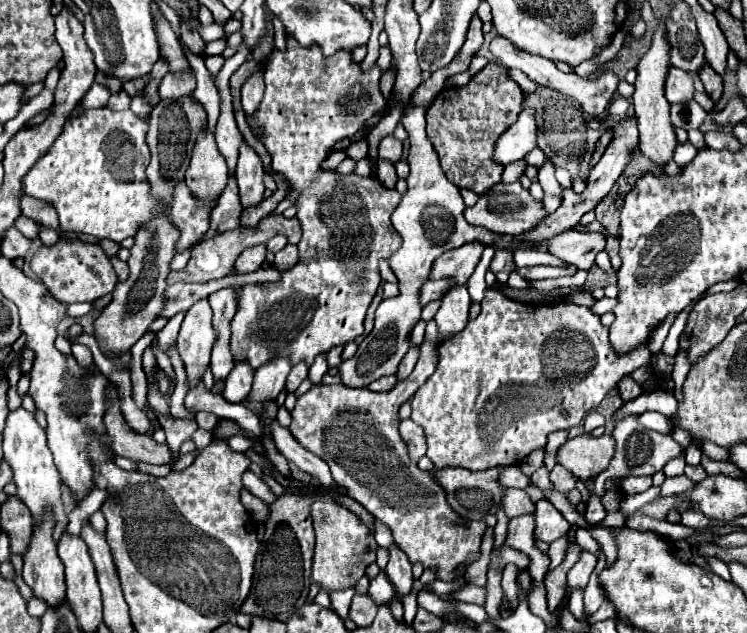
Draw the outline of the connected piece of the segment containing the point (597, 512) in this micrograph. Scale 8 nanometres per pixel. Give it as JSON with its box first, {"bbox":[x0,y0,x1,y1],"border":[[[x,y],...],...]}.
{"bbox":[584,478,607,524],"border":[[[595,478],[587,480],[584,482],[585,487],[590,492],[590,502],[587,504],[586,511],[585,511],[585,518],[591,524],[597,524],[602,521],[606,515],[607,511],[600,502],[600,498],[595,495],[593,492],[593,485],[594,485]]]}

